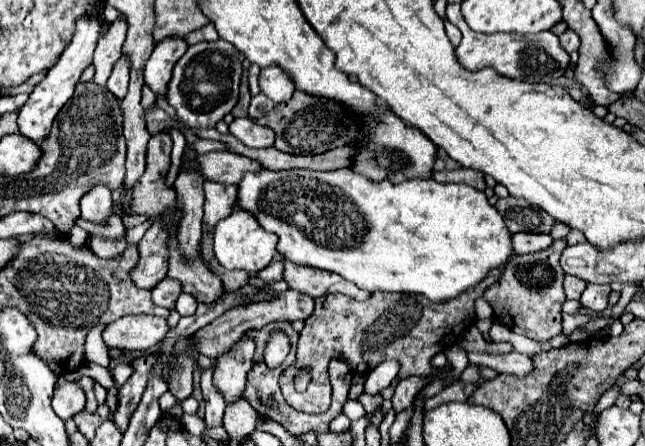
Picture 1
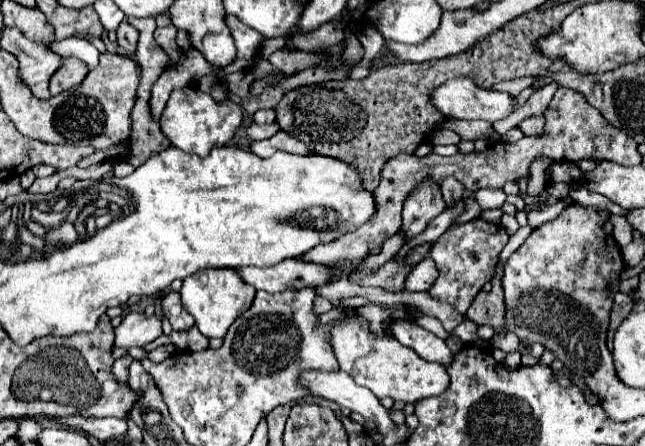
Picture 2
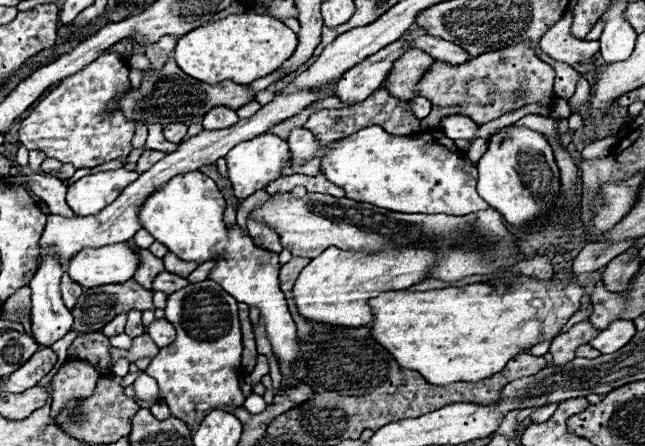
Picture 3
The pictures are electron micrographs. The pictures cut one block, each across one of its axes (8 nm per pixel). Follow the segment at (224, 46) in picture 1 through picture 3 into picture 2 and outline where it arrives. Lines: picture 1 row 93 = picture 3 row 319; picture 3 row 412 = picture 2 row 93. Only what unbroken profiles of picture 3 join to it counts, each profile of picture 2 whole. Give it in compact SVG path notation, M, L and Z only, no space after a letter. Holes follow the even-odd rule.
M188 86L182 90L172 90L170 100L162 112L160 126L162 132L172 140L176 148L182 148L184 152L198 154L198 156L208 156L208 152L214 146L224 146L232 140L236 128L242 122L242 110L238 104L226 100L226 102L214 102L208 94L202 90Z

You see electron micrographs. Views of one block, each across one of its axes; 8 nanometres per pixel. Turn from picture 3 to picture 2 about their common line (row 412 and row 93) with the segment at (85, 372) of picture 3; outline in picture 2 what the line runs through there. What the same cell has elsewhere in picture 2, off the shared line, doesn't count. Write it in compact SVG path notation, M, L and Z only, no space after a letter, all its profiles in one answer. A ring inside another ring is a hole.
M74 56L62 58L62 66L50 78L50 86L48 86L50 94L56 96L66 88L74 88L76 84L80 84L80 80L84 80L86 74L88 74L88 66L80 58Z

